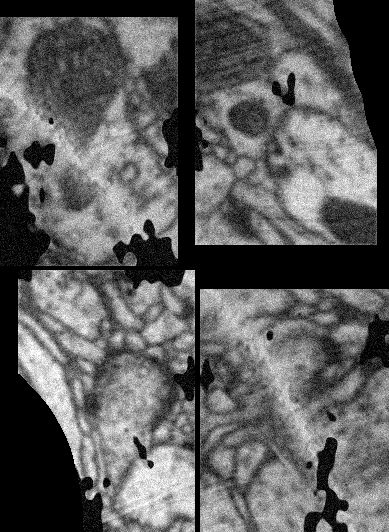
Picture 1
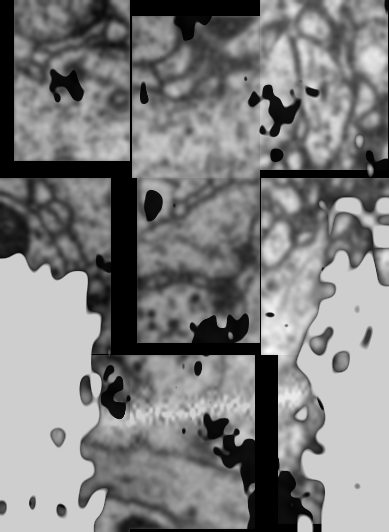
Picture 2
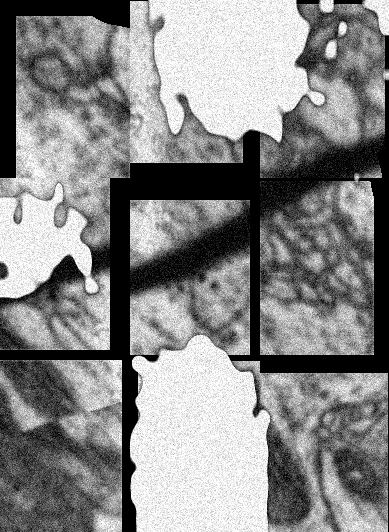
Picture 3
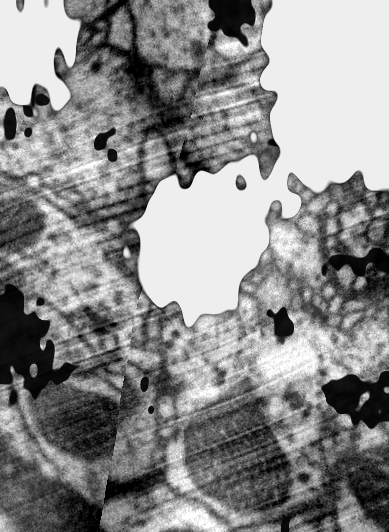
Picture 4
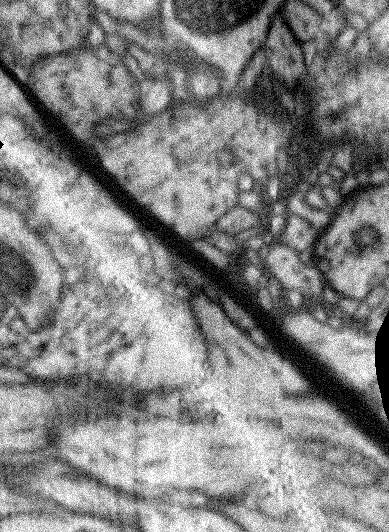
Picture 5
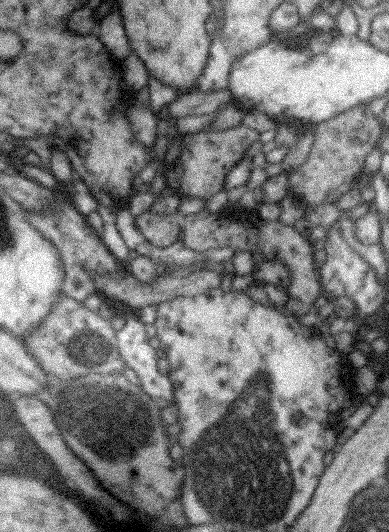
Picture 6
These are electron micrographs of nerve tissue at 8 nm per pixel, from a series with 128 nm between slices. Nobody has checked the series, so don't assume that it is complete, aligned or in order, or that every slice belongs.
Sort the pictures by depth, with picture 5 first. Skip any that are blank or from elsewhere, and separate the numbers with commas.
5, 2, 3, 4, 6, 1

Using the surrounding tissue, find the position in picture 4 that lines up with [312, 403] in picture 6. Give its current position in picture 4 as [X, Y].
[310, 386]

